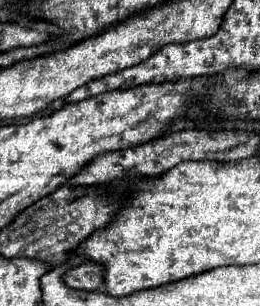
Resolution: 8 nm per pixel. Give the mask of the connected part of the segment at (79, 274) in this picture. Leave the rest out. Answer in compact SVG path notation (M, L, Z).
M84 262L78 268L66 272L64 282L78 290L98 290L104 284L104 268L100 262Z

